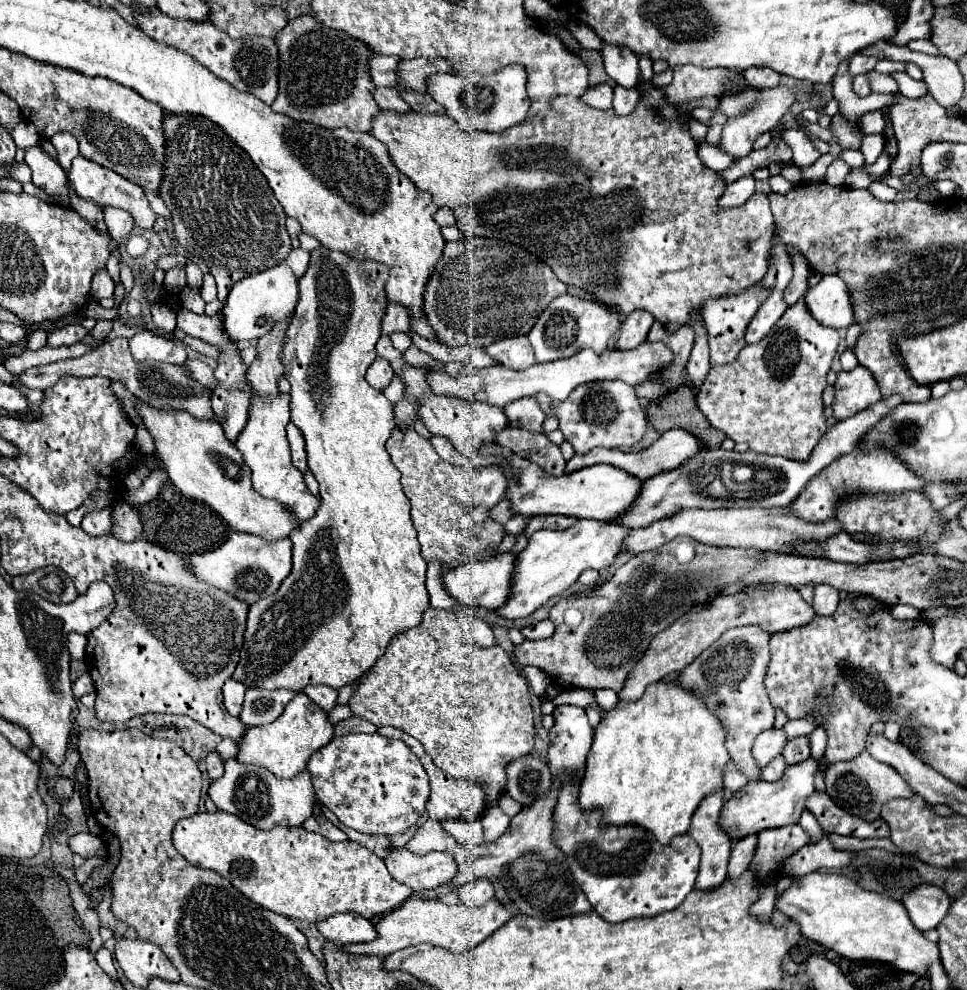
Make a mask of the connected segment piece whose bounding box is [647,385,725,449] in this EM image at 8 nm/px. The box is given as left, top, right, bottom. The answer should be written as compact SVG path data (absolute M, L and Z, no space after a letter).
M681 385L675 393L663 399L653 399L647 413L657 433L683 427L695 435L705 449L717 449L725 439L721 431L707 423L707 417L699 411L699 407L695 407L695 397L687 385Z

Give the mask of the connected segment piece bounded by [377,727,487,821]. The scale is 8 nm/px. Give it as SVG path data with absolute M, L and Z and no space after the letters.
M379 727L377 731L381 735L387 735L387 737L395 737L395 739L405 741L411 747L411 751L415 755L419 755L419 759L421 759L421 763L423 763L423 767L425 767L425 771L427 771L427 775L431 779L431 797L427 801L427 813L429 813L431 819L437 819L437 821L441 821L441 819L477 821L485 813L485 809L487 809L487 795L485 795L485 789L483 789L481 783L471 783L467 779L453 779L453 777L445 775L443 771L439 771L439 767L435 767L435 763L431 761L431 757L425 753L423 745L415 737L407 735L405 731L395 729L395 727Z

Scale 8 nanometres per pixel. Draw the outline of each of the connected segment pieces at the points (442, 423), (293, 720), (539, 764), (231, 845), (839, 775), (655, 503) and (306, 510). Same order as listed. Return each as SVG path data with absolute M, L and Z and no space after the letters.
M381 335L381 339L377 341L377 355L387 359L391 363L391 367L395 369L395 373L399 373L407 385L405 389L405 397L417 397L421 399L421 407L419 407L419 419L425 423L425 427L433 433L433 435L443 435L447 437L453 447L463 453L463 455L475 455L479 451L481 445L485 443L493 443L495 433L503 431L509 427L509 419L505 415L505 411L501 411L499 407L491 407L487 403L471 403L471 401L463 401L463 399L451 399L451 397L437 397L431 391L427 391L427 381L425 381L425 369L423 367L407 367L403 363L401 353L391 345L387 335Z
M297 693L293 701L285 707L285 711L271 723L271 725L255 725L247 727L241 741L239 741L239 763L253 763L271 771L279 779L291 779L301 773L307 765L307 759L321 747L325 747L333 739L333 725L307 695Z
M529 753L523 759L515 759L507 765L507 795L511 795L523 807L545 795L549 787L551 773L543 757Z
M205 811L177 821L173 829L173 845L191 865L215 871L231 879L231 885L239 889L247 899L289 919L317 923L335 913L351 913L351 911L371 919L375 915L385 915L387 911L393 911L413 893L407 885L395 881L389 875L383 859L371 853L369 849L361 847L355 841L331 843L321 835L305 831L303 827L289 829L277 825L271 831L261 831L231 813Z
M869 751L859 753L851 761L829 765L825 769L825 791L839 807L843 807L847 813L861 817L865 821L879 819L881 807L887 801L899 799L899 797L907 799L915 795L915 791L907 785L907 781L893 767L887 767L887 763L879 763L875 757L871 757Z
M679 469L667 471L665 475L653 475L651 479L643 481L639 493L641 495L637 495L635 507L629 507L623 515L619 515L619 519L611 519L611 523L621 525L621 527L629 527L629 529L639 529L639 527L649 527L653 521L671 517L679 509L685 509L685 507L701 507L701 509L727 507L727 499L709 499L709 497L703 497L695 489L695 483L691 481L691 475L685 469L683 471L679 471Z
M289 395L255 399L255 405L249 407L249 421L239 439L235 441L235 447L243 453L245 463L251 467L253 489L265 499L279 501L293 513L293 517L299 523L303 523L315 515L321 501L307 493L303 473L299 473L299 469L293 467L291 463L289 443L285 437L287 423L289 423Z

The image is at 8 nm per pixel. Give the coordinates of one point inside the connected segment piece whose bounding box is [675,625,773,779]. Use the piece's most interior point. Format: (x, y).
(728, 676)

